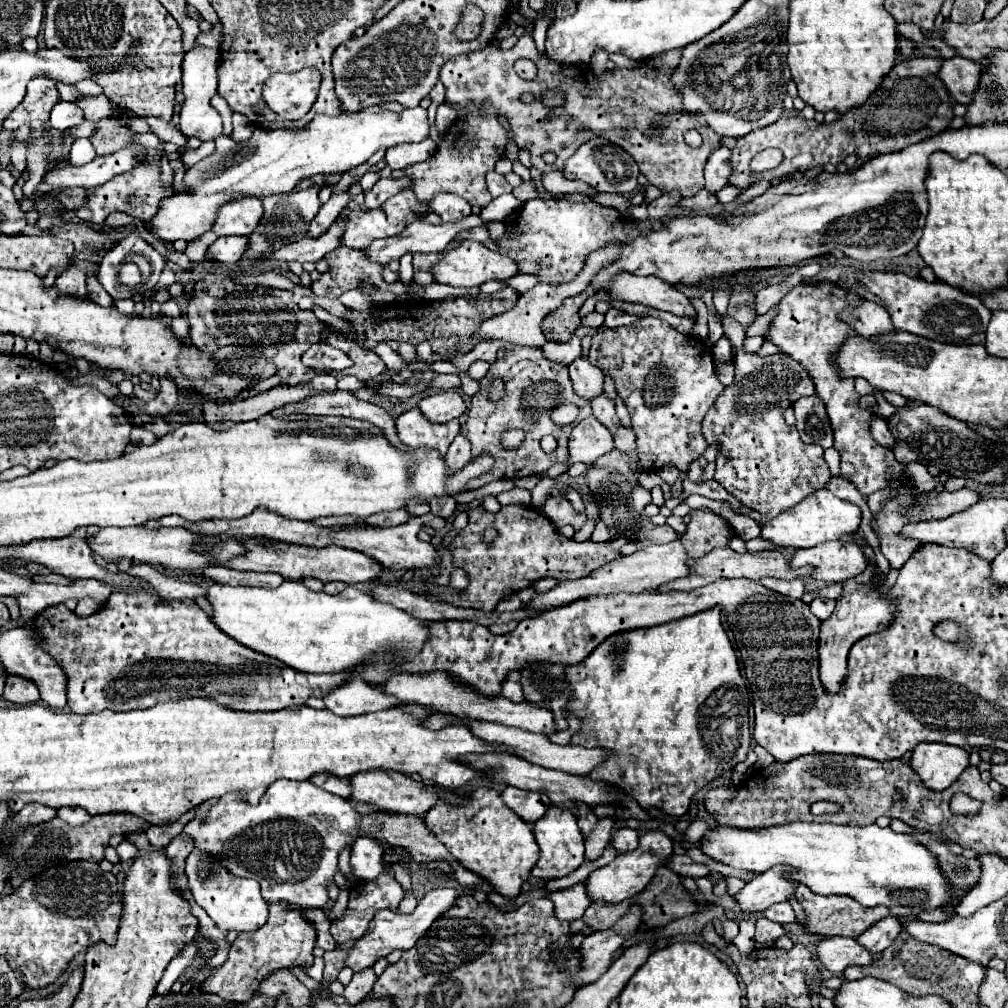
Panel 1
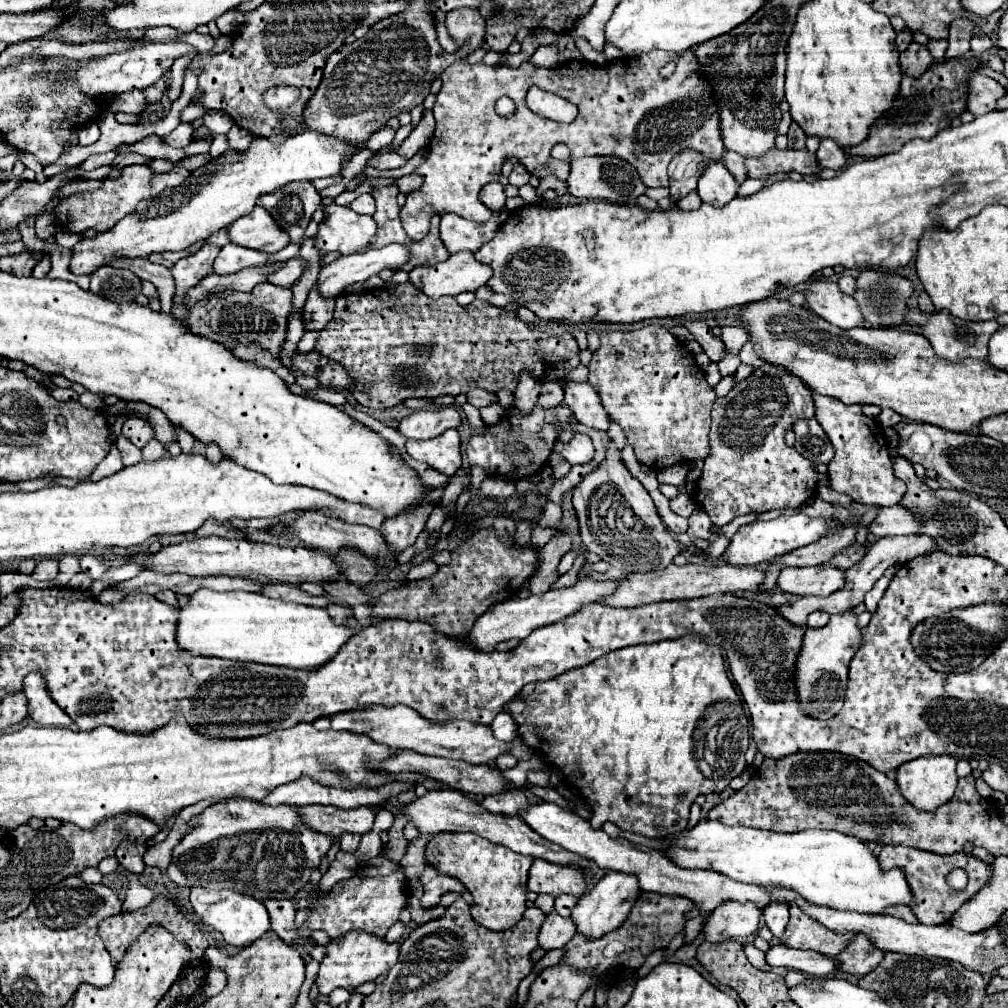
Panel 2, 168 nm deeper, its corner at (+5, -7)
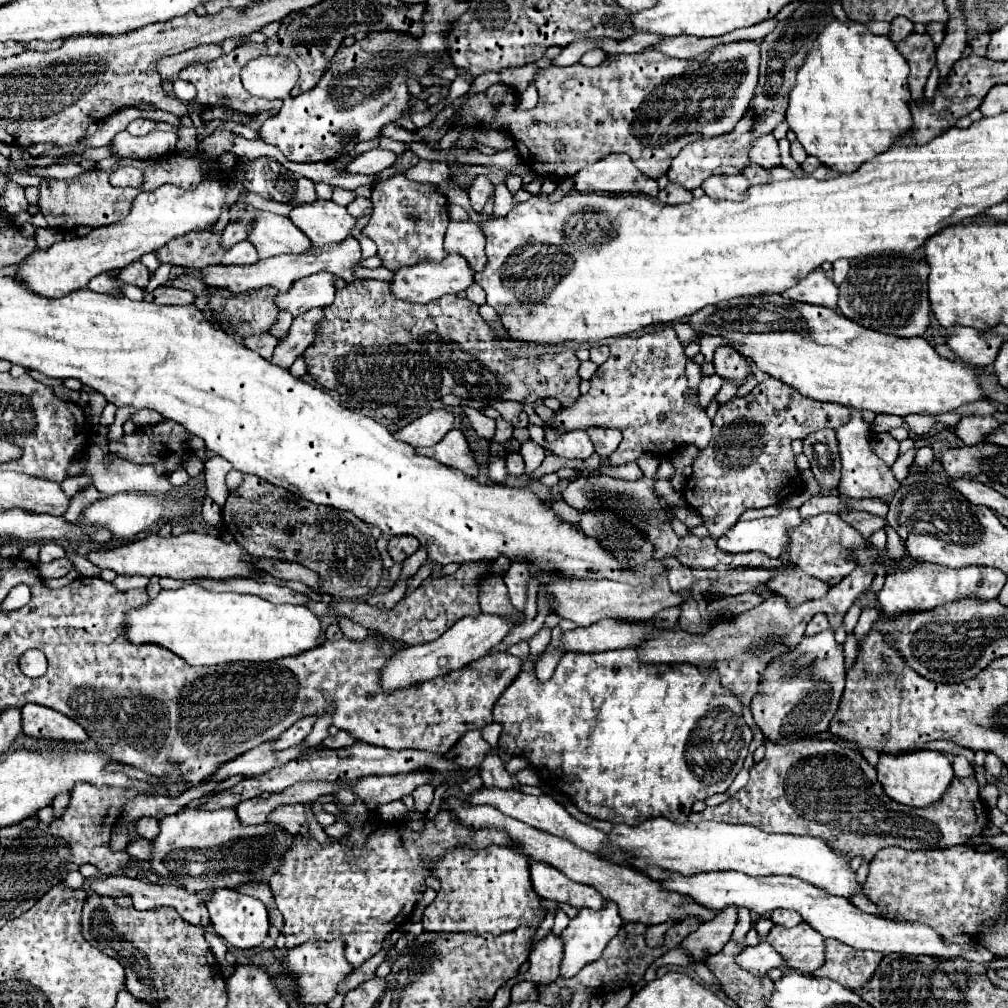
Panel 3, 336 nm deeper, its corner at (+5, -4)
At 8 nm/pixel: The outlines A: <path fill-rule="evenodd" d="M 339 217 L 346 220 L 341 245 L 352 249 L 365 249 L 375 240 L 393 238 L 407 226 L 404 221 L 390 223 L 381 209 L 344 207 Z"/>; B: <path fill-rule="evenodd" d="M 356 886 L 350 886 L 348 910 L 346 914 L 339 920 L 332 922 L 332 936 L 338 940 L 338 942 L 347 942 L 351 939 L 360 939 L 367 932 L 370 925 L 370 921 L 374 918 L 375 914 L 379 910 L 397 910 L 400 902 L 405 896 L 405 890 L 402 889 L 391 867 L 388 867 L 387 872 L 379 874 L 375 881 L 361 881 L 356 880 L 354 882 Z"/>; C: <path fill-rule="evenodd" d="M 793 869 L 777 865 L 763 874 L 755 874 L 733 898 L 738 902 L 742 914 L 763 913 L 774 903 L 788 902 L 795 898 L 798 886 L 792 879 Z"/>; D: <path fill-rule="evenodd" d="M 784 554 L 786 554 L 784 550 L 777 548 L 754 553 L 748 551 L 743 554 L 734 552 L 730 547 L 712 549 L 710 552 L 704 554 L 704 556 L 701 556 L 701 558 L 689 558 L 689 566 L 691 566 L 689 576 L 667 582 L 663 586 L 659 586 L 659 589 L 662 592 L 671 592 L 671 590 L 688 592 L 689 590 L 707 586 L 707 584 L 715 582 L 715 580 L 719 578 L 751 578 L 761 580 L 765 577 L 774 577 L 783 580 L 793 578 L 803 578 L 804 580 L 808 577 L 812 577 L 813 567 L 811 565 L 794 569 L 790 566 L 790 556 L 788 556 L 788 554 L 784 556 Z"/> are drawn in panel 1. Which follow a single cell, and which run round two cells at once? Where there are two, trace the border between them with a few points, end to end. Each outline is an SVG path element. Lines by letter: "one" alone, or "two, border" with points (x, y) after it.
A: one
B: one
C: one
D: one

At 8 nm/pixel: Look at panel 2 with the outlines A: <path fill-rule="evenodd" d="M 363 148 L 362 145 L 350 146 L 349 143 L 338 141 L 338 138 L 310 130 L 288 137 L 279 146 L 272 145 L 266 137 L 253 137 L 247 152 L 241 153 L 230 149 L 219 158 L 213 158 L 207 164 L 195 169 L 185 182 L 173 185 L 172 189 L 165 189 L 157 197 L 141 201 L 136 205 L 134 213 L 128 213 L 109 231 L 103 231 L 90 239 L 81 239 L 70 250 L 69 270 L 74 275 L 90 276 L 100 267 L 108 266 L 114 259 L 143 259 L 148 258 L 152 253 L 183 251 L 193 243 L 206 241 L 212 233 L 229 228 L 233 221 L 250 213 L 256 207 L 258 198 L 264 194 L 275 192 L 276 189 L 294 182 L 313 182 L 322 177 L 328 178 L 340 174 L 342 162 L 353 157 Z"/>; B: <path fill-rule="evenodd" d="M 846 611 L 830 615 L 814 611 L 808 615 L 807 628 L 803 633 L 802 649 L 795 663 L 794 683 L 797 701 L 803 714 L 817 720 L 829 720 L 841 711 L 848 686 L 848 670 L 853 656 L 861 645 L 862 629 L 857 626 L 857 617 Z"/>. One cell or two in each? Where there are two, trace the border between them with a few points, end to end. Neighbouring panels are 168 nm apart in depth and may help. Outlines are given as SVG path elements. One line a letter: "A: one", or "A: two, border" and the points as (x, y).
A: one
B: two, border (830, 616), (823, 626), (807, 628)

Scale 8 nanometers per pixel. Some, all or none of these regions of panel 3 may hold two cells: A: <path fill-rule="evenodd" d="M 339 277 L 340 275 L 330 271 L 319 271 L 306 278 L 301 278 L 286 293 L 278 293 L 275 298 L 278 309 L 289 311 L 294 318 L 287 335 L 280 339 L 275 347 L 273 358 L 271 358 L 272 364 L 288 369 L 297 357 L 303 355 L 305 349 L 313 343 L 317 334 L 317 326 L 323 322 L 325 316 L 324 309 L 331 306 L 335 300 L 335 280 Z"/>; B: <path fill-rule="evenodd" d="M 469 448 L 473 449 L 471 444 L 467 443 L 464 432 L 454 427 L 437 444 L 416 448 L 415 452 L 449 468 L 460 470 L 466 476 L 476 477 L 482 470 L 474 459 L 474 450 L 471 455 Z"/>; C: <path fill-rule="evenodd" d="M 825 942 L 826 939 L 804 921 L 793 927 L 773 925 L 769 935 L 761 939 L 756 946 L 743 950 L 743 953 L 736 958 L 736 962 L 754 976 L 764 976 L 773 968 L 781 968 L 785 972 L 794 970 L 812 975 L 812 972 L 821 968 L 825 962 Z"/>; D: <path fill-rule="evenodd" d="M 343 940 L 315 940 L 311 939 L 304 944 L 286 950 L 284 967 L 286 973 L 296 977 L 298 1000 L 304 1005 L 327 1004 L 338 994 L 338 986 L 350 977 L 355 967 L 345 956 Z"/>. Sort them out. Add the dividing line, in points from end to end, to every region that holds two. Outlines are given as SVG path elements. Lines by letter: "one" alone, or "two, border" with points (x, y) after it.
A: two, border (324, 308), (319, 306), (313, 307), (294, 317)
B: one
C: two, border (763, 940), (782, 955), (784, 963), (791, 969)
D: one

